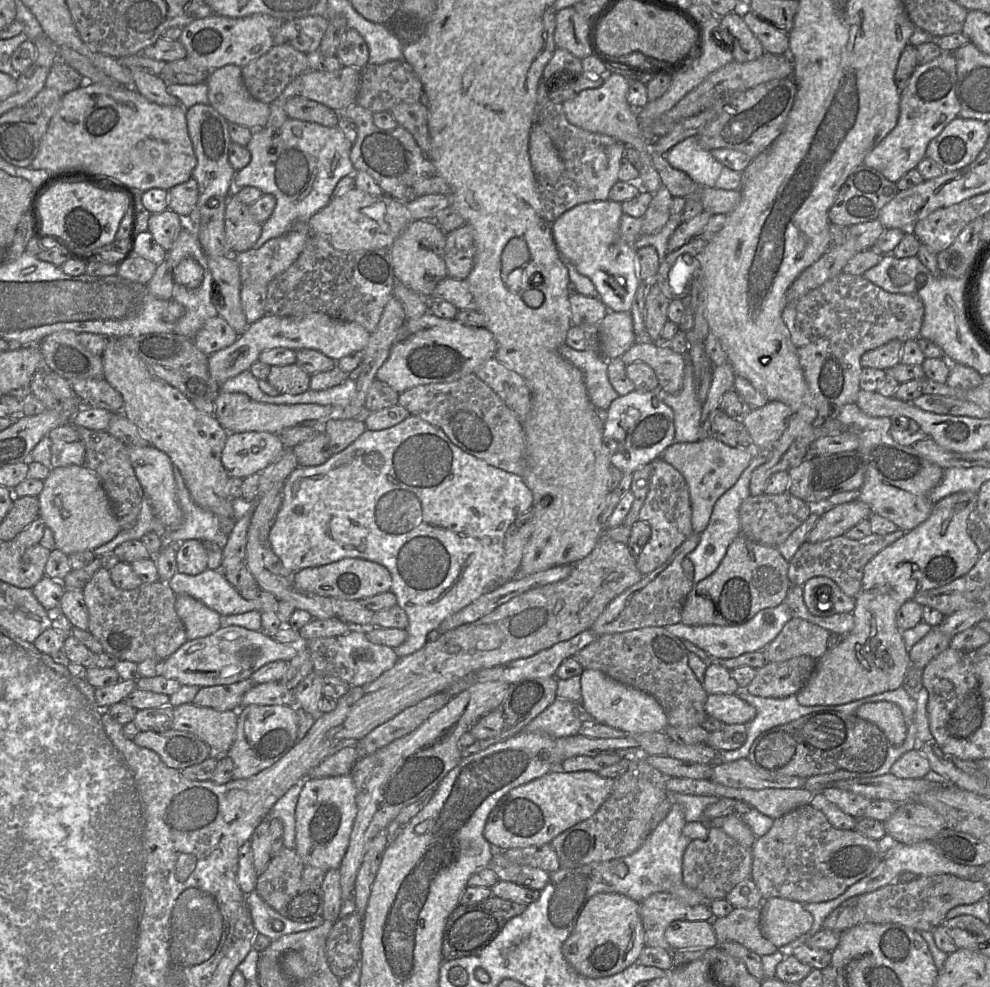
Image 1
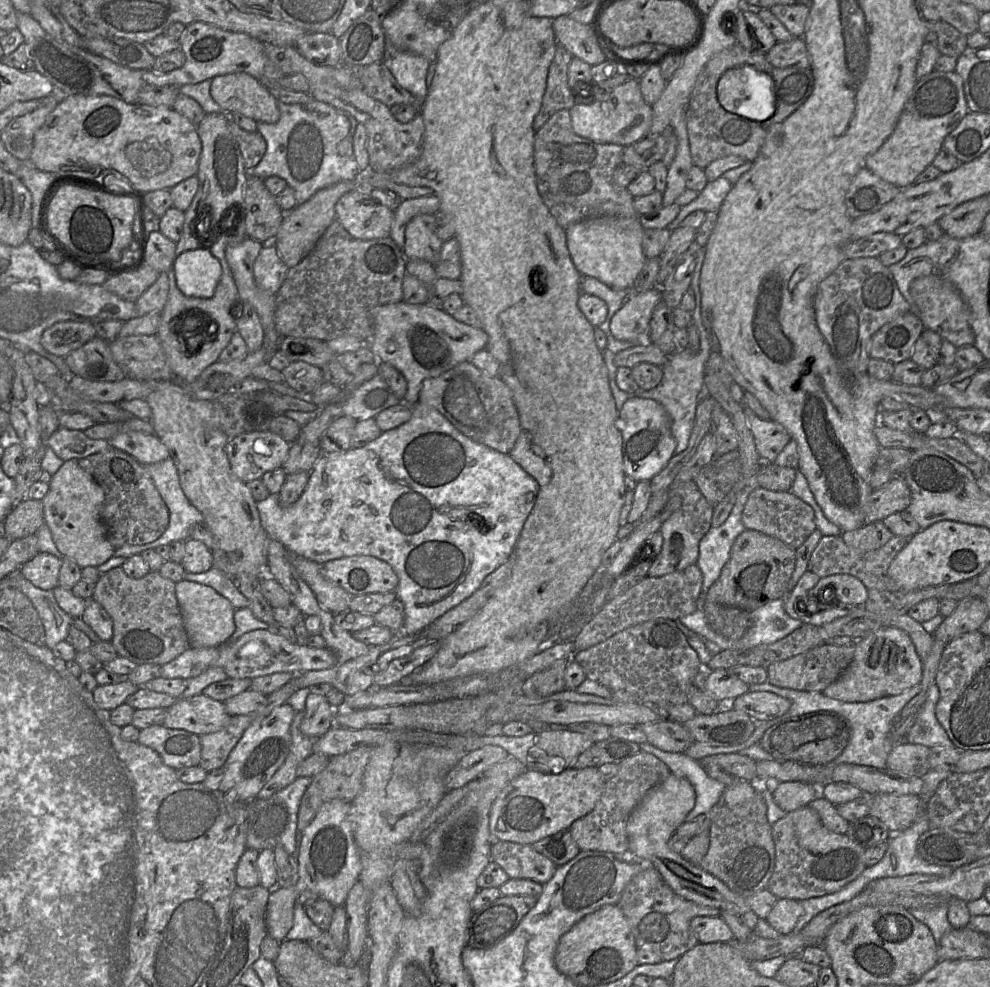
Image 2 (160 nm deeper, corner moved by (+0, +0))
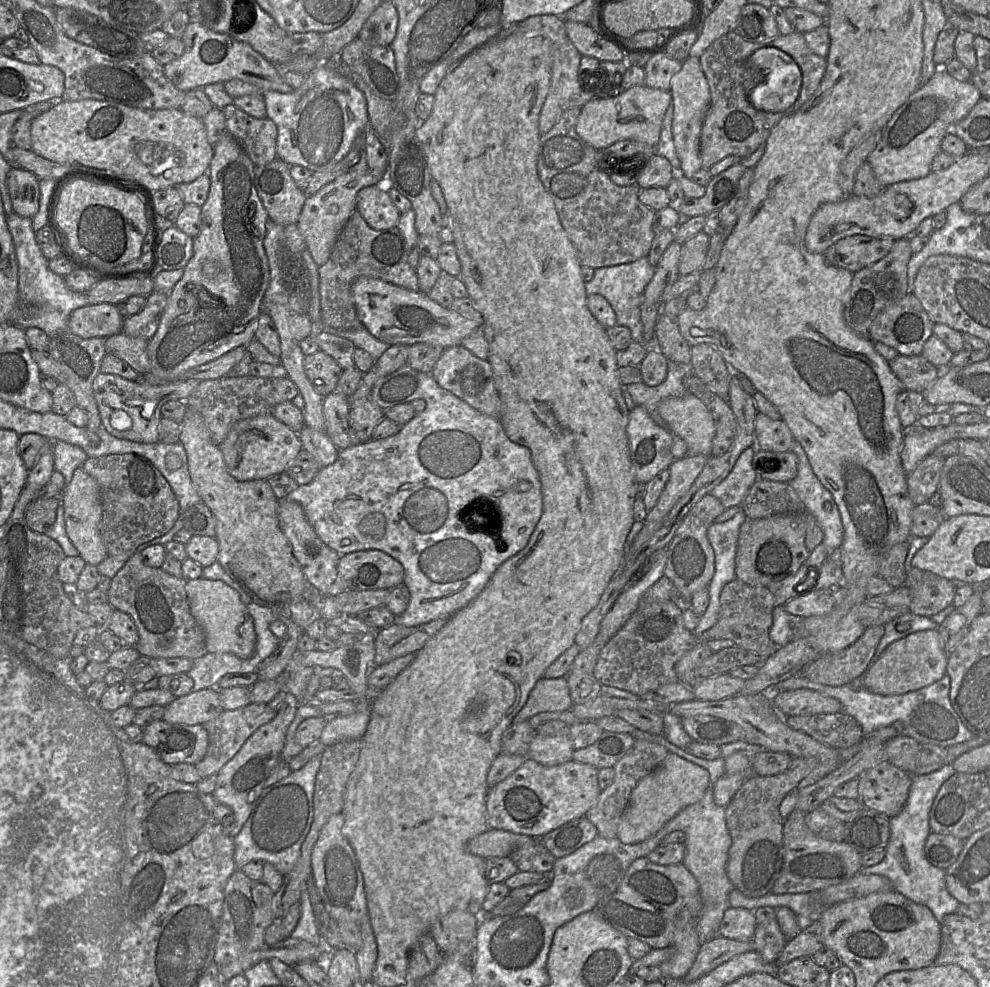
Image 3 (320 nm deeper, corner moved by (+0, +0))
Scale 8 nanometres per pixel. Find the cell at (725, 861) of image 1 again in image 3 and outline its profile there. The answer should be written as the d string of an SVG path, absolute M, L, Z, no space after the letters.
M793 758L782 773L749 776L725 807L731 836L726 873L733 887L745 896L761 897L772 892L784 863L784 819L779 812L780 804L819 764L816 758Z

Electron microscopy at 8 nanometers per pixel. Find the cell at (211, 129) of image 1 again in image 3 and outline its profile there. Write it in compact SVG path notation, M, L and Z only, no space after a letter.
M227 131L224 132L218 142L213 146L214 154L209 165L208 173L211 180L209 195L206 202L201 206L202 224L199 234L193 241L193 256L183 268L182 278L170 290L167 304L160 319L158 329L148 341L147 352L151 365L151 374L165 380L178 380L188 370L213 361L232 349L246 346L255 337L258 327L258 318L263 311L263 300L270 284L270 268L268 257L264 249L264 237L267 232L268 213L258 196L254 182L255 164L251 161L237 140Z

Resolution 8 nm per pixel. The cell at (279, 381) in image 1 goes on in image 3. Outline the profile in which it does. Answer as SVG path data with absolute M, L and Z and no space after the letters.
M318 351L305 356L304 371L314 390L326 396L336 391L343 368L331 356Z

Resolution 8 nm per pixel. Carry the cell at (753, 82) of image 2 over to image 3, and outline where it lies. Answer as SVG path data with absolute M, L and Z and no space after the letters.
M776 48L756 50L750 57L750 63L761 73L761 81L749 93L753 106L768 112L789 110L798 99L802 85L802 72L798 64L790 55Z

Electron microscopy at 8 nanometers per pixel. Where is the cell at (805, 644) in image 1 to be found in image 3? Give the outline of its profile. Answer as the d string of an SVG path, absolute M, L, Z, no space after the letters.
M735 578L726 584L720 594L720 610L716 624L699 636L695 636L696 644L709 640L729 639L736 646L758 654L762 659L771 656L777 646L769 637L772 625L774 594L763 586L750 586Z

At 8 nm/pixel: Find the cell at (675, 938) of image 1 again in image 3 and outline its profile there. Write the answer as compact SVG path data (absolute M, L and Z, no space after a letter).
M729 907L725 910L719 927L719 936L736 939L753 939L758 922L752 910Z

